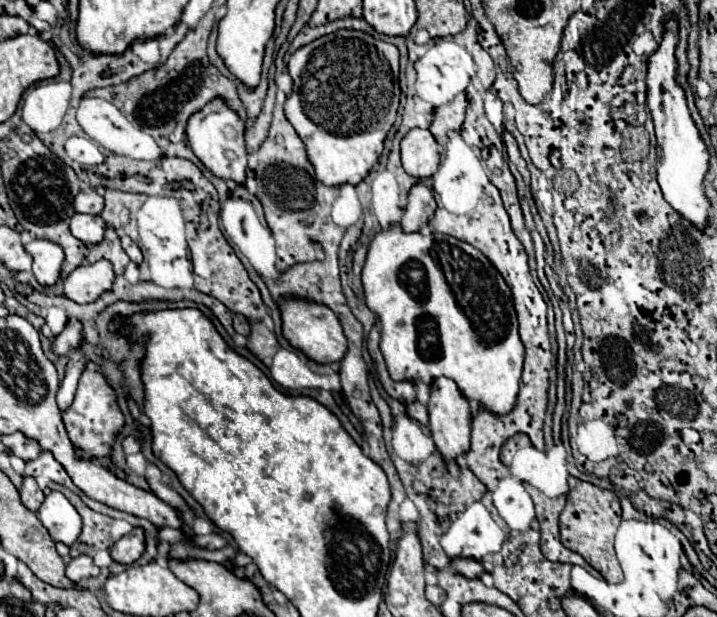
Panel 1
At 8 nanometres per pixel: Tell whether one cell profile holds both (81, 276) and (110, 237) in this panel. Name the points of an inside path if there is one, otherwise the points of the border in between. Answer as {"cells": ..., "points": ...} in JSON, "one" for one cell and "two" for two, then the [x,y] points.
{"cells":"two","points":[[89,264],[94,264],[96,263],[96,261],[100,261],[100,259],[107,259],[113,265],[114,271],[117,273],[117,276]]}

